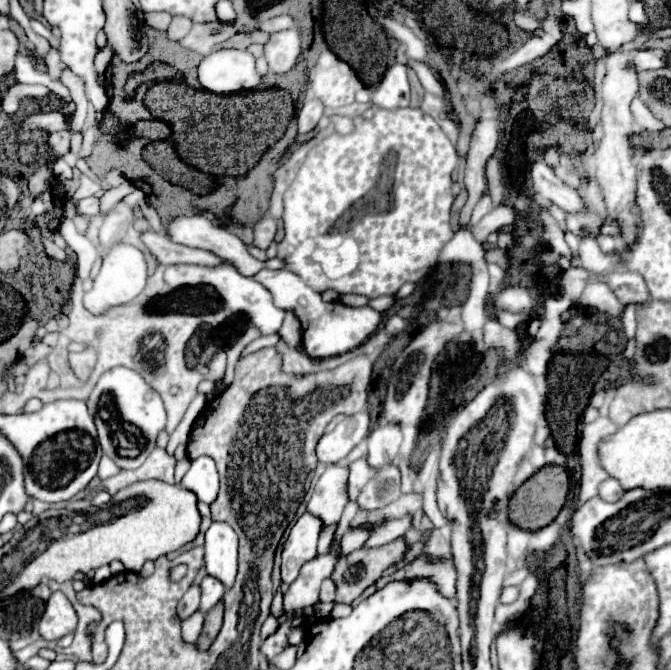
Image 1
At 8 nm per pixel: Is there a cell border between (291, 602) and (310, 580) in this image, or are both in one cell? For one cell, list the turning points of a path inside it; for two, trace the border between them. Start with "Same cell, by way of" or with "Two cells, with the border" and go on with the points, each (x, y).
Same cell, by way of (308, 590)

